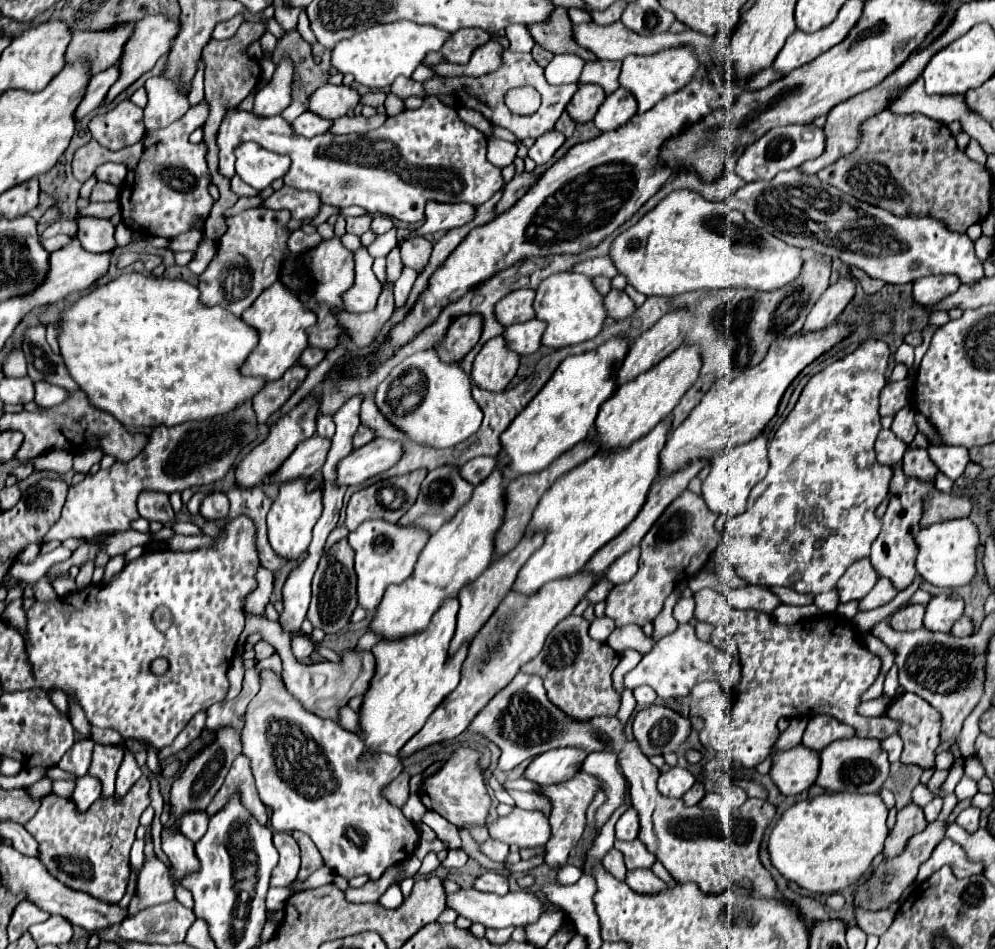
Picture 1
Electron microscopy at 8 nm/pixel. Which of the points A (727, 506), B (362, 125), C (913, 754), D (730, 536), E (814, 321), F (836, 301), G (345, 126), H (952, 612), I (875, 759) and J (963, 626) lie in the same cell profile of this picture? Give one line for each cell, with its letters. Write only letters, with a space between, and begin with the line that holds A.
A
B G
C
D
E F
H
I
J

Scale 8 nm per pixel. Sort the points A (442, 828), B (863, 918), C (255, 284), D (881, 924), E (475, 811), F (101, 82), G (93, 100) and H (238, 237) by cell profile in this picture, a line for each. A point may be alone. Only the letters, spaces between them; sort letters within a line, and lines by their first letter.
A
B D
C H
E
F G

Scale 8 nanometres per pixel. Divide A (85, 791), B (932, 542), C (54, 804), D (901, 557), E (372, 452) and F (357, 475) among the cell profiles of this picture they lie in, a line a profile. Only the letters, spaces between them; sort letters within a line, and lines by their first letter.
A
B
C
D
E F

